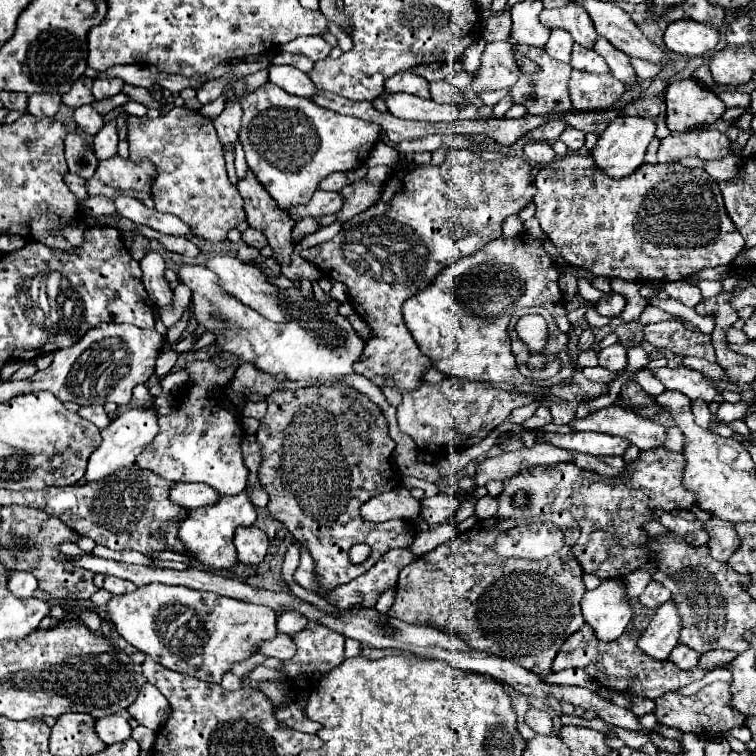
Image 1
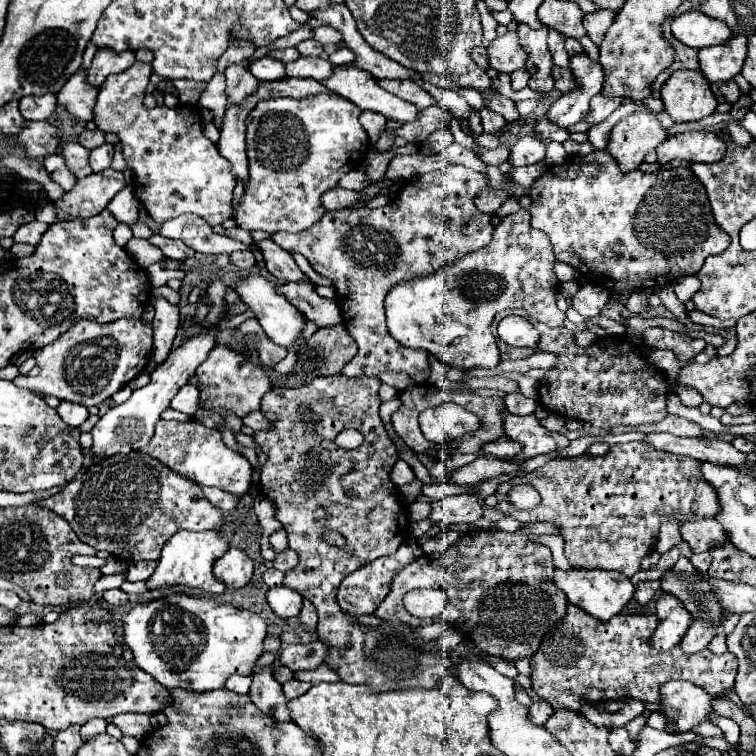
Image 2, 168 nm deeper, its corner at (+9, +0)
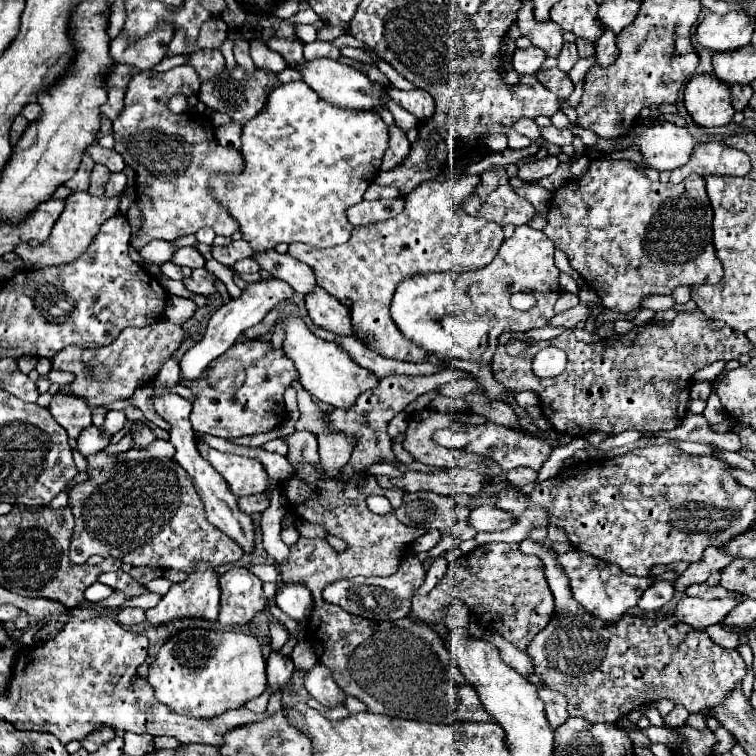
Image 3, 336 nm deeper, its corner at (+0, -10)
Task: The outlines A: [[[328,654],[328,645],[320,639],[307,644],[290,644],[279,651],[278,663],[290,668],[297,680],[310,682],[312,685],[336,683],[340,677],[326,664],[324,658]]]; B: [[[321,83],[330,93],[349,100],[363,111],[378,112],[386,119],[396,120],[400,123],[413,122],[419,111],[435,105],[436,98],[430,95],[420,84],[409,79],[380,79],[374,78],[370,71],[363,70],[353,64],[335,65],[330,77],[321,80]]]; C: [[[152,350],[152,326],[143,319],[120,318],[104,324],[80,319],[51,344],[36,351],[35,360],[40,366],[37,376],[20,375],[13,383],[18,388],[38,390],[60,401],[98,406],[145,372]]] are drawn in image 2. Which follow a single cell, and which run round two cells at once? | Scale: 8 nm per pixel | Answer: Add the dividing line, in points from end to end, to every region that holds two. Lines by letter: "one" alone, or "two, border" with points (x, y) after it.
A: two, border (322, 664), (312, 670), (300, 670), (295, 673)
B: two, border (377, 80), (387, 91), (412, 103), (418, 111)
C: one

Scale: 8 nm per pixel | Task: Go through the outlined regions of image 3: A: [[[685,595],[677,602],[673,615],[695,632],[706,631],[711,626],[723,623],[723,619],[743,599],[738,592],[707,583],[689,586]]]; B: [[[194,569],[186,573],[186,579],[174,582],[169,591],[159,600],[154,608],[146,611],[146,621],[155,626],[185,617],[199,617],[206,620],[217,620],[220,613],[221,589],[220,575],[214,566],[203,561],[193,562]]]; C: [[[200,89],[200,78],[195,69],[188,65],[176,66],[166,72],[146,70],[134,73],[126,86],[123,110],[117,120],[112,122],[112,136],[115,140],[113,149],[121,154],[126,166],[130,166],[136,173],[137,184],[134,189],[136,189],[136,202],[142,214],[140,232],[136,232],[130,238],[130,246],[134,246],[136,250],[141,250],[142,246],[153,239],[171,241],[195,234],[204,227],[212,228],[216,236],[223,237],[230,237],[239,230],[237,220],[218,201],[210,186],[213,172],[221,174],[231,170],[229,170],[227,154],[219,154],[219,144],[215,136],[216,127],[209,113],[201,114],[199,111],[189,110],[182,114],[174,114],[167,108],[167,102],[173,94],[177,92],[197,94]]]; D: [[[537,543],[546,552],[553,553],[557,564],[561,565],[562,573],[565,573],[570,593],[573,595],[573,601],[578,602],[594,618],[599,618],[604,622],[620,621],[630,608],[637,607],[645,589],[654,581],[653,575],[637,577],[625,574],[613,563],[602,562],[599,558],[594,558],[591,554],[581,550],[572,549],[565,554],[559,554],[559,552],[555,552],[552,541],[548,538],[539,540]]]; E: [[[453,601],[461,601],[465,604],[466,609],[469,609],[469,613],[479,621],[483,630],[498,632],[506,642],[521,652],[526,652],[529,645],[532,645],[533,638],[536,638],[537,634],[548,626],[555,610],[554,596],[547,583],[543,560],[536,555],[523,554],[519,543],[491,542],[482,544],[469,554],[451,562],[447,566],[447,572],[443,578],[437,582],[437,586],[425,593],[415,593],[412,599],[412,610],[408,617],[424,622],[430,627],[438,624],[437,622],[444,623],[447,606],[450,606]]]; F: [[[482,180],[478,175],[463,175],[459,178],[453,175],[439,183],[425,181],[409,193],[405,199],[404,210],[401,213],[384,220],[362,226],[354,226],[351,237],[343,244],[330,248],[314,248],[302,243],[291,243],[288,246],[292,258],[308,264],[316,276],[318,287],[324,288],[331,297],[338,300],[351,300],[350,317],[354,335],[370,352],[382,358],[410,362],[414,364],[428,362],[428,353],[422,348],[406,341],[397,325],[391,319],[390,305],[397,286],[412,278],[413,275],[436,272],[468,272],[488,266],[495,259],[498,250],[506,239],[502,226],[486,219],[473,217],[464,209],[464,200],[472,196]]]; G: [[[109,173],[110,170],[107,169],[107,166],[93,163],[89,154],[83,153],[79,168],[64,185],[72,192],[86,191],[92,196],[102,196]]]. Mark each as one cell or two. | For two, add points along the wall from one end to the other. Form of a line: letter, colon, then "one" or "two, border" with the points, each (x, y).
A: two, border (740, 595), (717, 598), (686, 597)
B: one
C: one
D: one
E: one
F: one
G: two, border (94, 163), (89, 170), (89, 185), (85, 190)

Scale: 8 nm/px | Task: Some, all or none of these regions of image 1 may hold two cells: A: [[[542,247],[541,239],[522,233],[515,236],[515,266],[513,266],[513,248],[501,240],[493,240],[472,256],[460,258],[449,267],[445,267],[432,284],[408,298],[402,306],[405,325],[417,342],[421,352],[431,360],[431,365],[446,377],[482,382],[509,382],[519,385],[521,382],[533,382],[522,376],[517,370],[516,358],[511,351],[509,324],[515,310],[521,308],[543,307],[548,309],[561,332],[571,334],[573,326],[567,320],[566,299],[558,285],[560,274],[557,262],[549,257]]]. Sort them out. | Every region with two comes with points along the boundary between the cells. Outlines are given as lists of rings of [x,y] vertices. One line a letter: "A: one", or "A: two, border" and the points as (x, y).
A: one

